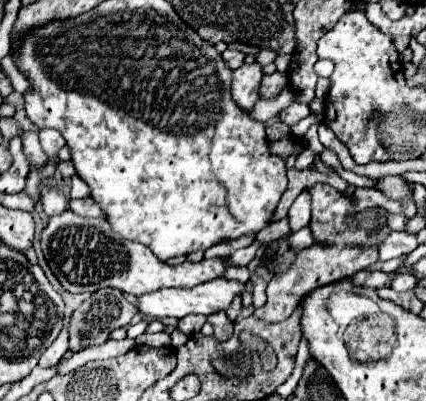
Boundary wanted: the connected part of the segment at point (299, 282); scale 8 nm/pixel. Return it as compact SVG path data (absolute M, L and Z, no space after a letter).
M316 184L312 188L312 236L314 244L300 250L294 264L286 270L286 274L274 276L266 288L266 304L254 310L254 318L264 322L282 322L286 320L310 290L336 282L340 278L352 276L360 270L366 270L374 262L378 262L378 246L392 232L382 212L384 208L366 208L358 214L350 214L356 204L354 196L344 196L336 188L328 184Z

